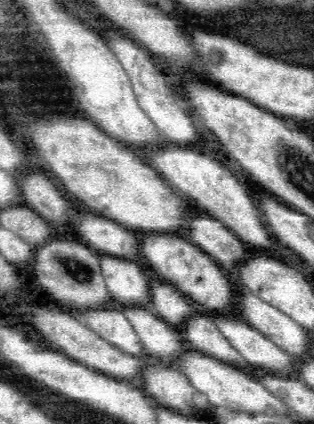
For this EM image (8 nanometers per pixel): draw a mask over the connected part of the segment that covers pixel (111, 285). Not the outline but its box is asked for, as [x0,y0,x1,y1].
[99,255,151,308]

